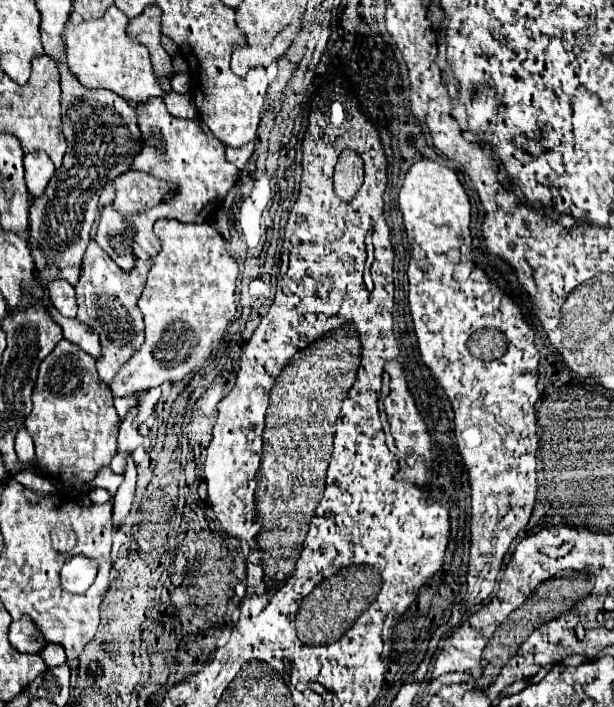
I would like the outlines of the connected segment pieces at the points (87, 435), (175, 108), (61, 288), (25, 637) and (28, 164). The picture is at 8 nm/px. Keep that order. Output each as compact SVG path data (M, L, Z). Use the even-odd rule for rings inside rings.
M62 339L40 363L32 401L34 409L26 419L26 429L34 439L36 461L46 479L52 483L88 483L100 467L110 465L116 455L120 417L116 415L108 385L98 377L94 357Z
M168 93L166 99L166 109L172 113L172 117L182 117L182 119L196 119L198 111L190 95L178 95L178 93Z
M52 281L48 287L50 293L50 301L52 305L66 317L76 317L76 295L74 295L74 287L66 281Z
M20 617L10 625L10 643L20 653L40 653L48 641L30 617Z
M34 151L24 157L24 169L26 169L26 185L30 195L38 197L40 193L44 193L42 189L46 189L50 177L54 175L54 165L46 153Z

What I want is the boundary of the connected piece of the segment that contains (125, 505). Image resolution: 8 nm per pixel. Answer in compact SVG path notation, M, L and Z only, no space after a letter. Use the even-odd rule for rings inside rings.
M128 457L128 463L126 463L126 471L124 471L124 481L122 485L118 487L116 495L114 495L114 525L120 527L124 517L128 515L130 511L130 505L132 505L132 499L134 499L134 487L136 487L136 465L132 461L132 457Z

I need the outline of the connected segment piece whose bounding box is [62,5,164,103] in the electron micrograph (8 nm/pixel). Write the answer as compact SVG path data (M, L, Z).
M108 7L106 15L100 19L88 19L88 21L80 21L80 23L68 23L64 29L64 45L66 45L66 59L68 59L68 69L72 71L72 75L88 89L110 89L116 95L120 95L126 101L134 101L134 103L146 103L152 97L164 97L164 89L160 85L160 77L154 73L152 69L152 61L150 61L150 53L144 45L136 43L132 37L128 37L126 29L128 29L130 19L116 7Z

